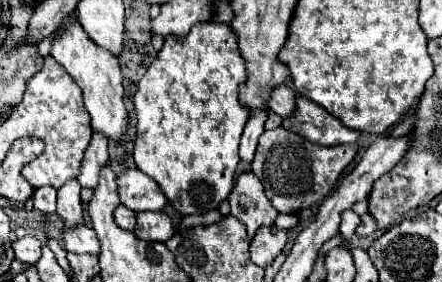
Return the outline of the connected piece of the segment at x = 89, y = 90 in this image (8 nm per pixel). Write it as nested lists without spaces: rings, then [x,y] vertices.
[[[75,20],[65,24],[63,36],[55,36],[51,56],[71,74],[77,86],[83,90],[83,102],[91,116],[91,126],[95,132],[101,132],[107,140],[121,144],[129,128],[129,112],[123,102],[123,74],[117,58],[113,58],[103,48],[95,46],[87,32]]]

